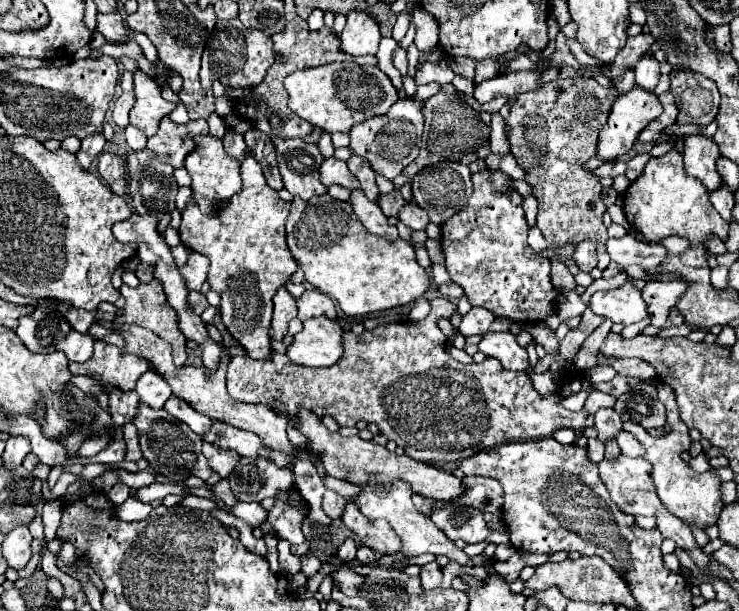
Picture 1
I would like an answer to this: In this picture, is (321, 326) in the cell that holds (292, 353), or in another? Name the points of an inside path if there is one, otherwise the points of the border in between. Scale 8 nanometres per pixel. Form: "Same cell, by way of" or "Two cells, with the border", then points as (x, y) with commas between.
Same cell, by way of (316, 334)

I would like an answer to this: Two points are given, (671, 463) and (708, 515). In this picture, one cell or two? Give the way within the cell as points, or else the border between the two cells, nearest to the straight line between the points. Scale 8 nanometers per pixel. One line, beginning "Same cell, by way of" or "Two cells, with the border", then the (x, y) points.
Same cell, by way of (687, 491)

